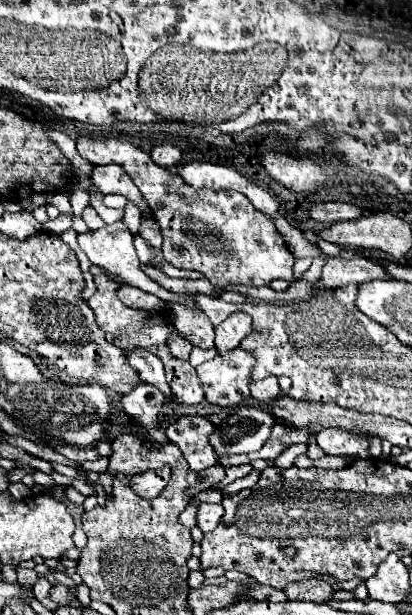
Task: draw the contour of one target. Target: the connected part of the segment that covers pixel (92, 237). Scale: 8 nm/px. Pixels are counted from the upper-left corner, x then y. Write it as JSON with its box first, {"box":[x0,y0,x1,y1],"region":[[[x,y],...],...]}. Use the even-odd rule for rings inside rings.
{"box":[77,221,185,303],"region":[[[117,221],[117,223],[113,223],[113,225],[105,225],[105,227],[99,229],[99,231],[81,233],[81,235],[77,235],[77,241],[79,241],[81,249],[85,251],[85,255],[89,257],[91,265],[99,265],[99,267],[103,267],[105,271],[123,277],[127,283],[131,283],[131,285],[135,285],[135,287],[141,287],[143,291],[153,293],[153,295],[157,295],[159,299],[163,299],[163,301],[167,301],[167,303],[183,303],[183,301],[185,301],[185,295],[173,295],[173,293],[165,291],[161,285],[157,285],[153,279],[149,279],[149,277],[143,273],[141,263],[139,263],[139,257],[137,257],[135,247],[133,247],[133,235],[129,233],[129,229],[125,227],[123,221]]]}

